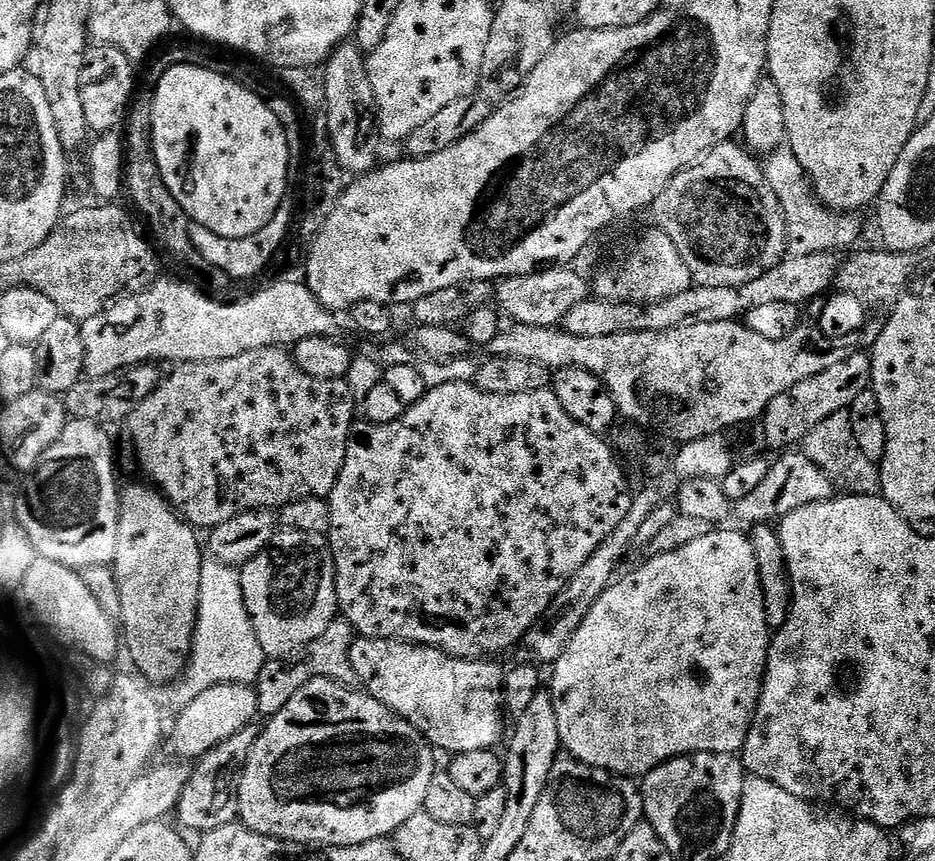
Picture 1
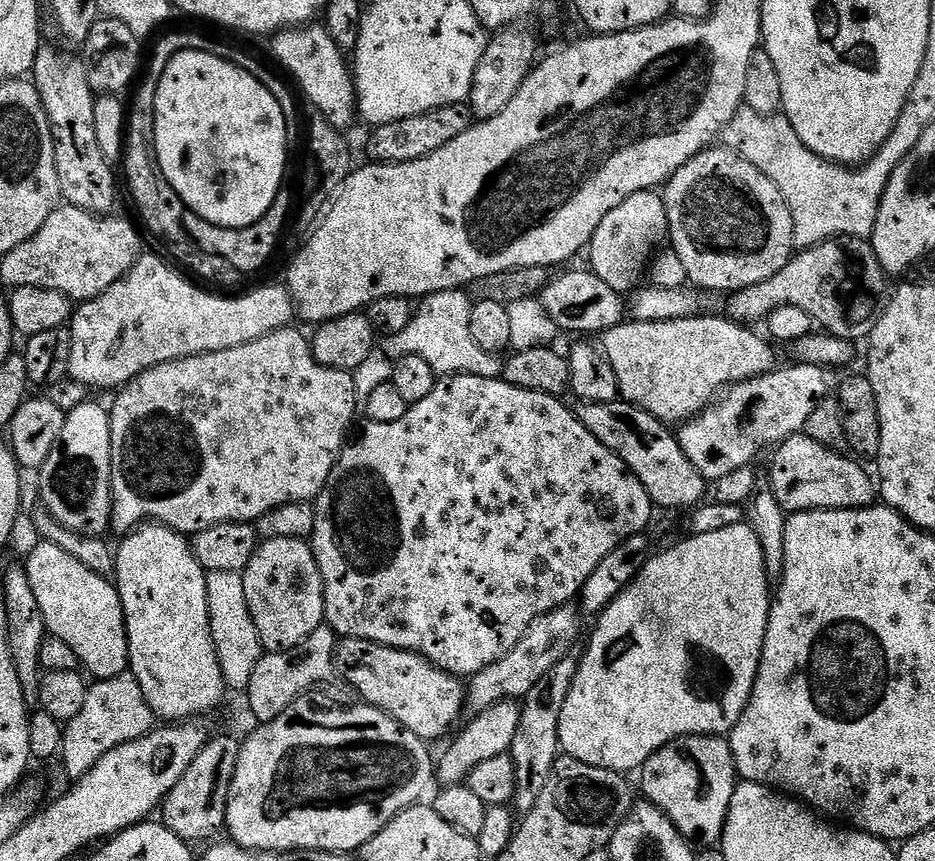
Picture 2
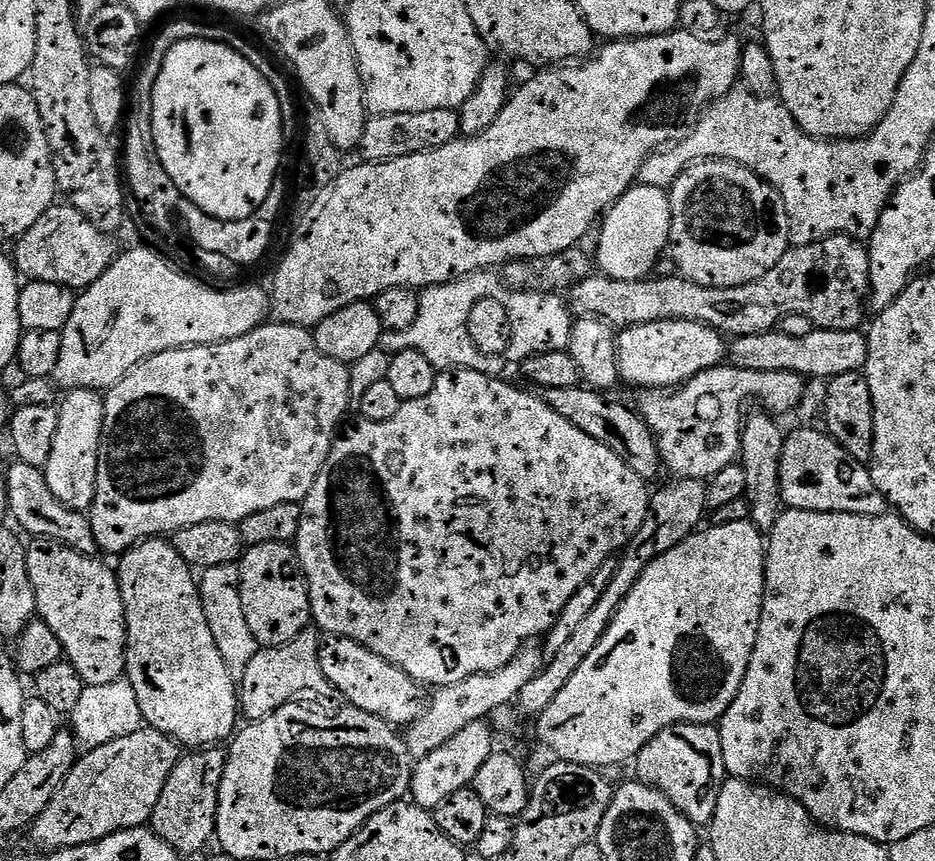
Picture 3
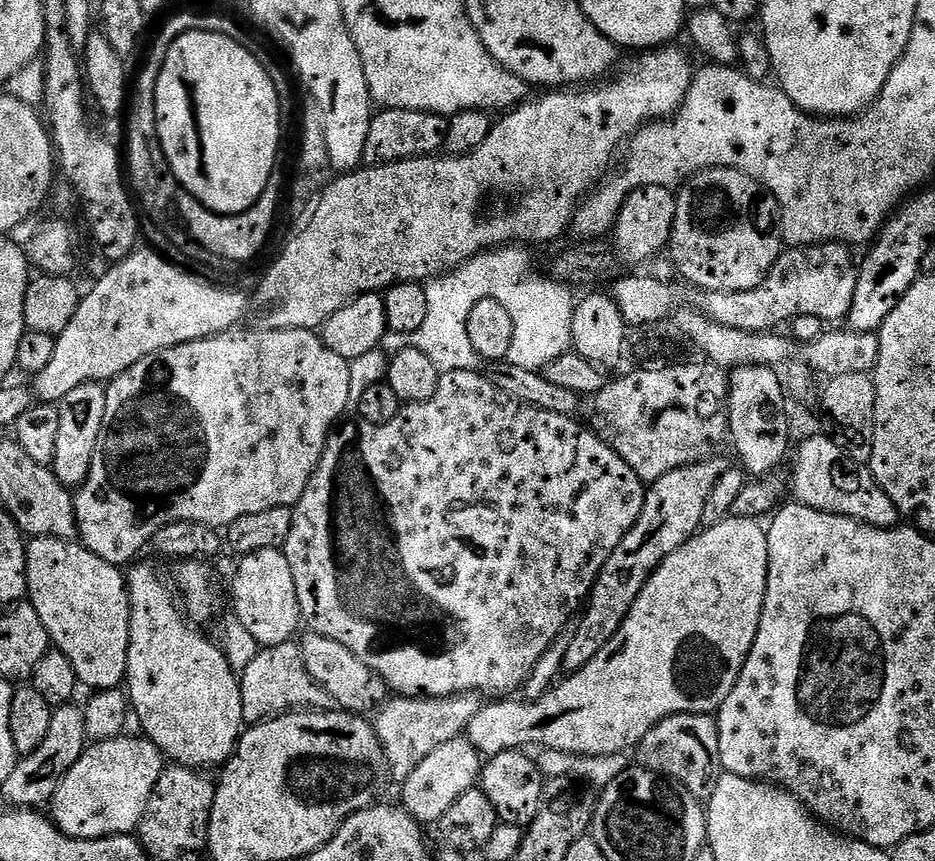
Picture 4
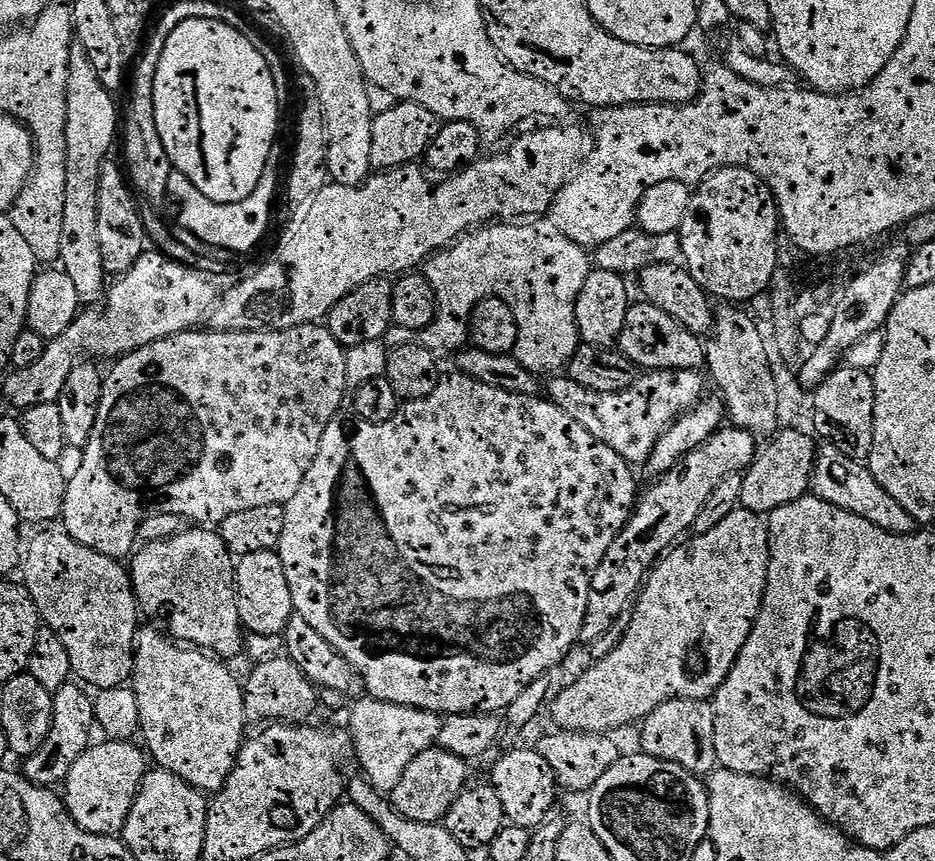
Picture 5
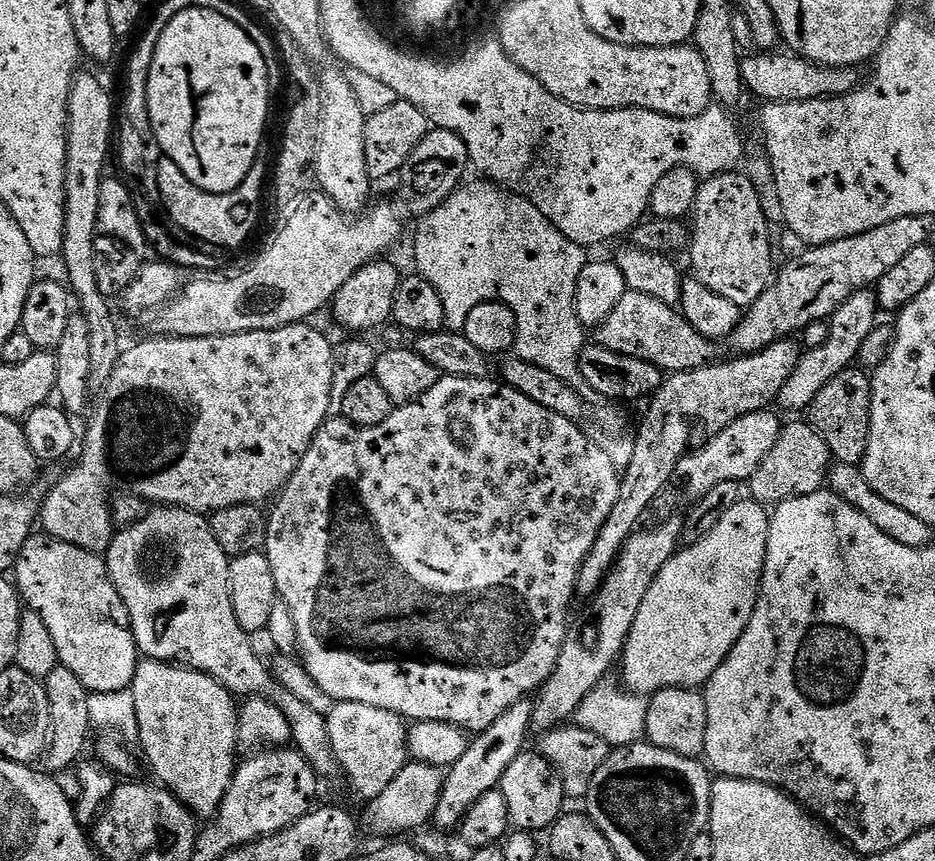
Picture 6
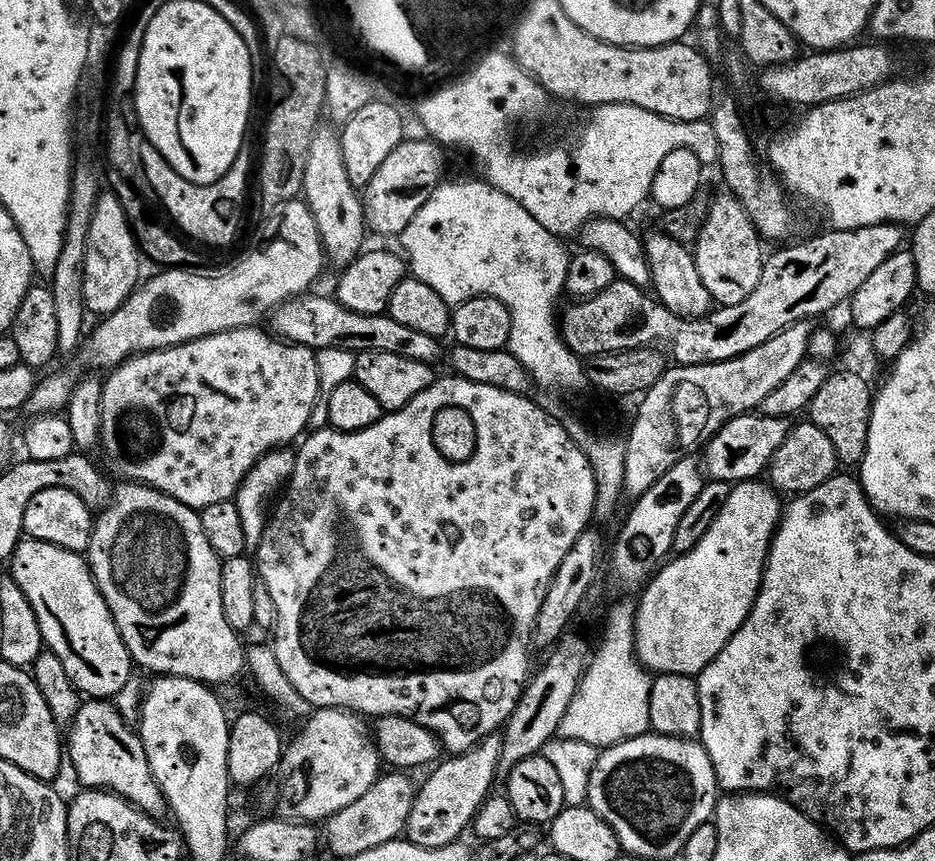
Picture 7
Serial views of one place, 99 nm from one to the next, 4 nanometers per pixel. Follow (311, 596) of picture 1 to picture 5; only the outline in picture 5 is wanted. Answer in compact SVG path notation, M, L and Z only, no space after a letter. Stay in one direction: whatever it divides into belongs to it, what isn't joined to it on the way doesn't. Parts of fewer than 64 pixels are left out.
M275 551L239 557L234 564L234 585L237 618L245 633L279 637L288 629L288 623L294 618L292 595L286 582L284 567Z

